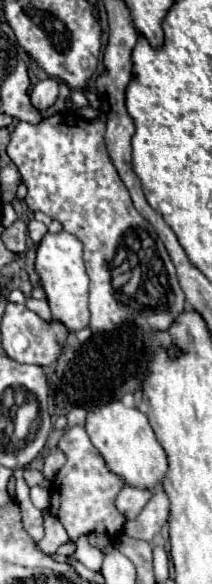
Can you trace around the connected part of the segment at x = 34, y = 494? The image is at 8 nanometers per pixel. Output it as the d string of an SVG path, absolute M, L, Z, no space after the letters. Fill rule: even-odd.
M30 490L30 499L37 509L49 507L49 493L46 490Z

